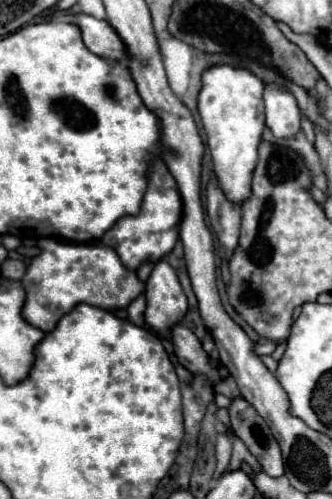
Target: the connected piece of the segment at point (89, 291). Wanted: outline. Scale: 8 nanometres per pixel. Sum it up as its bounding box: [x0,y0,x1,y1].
[23,238,145,332]

